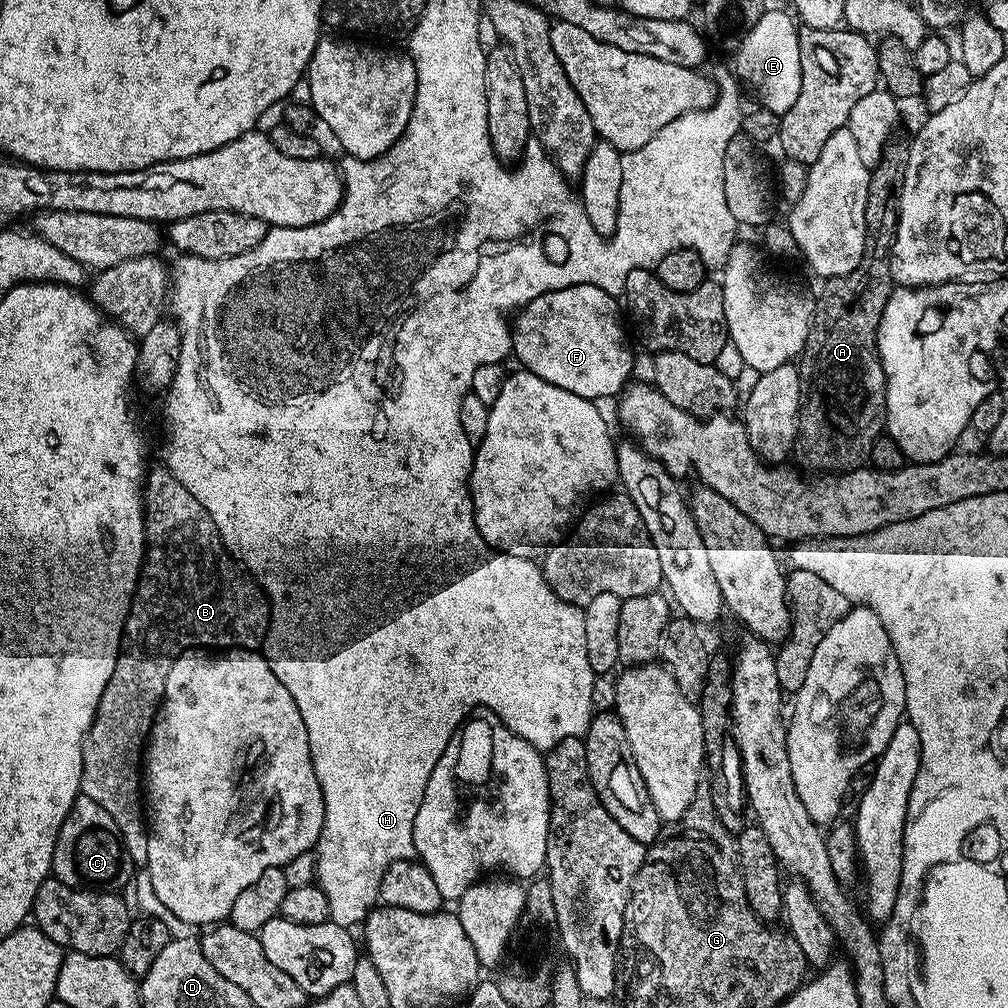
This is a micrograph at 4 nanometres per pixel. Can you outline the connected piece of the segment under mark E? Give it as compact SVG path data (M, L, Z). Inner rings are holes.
M764 11L762 18L758 18L758 26L739 41L734 72L756 91L759 107L783 116L794 102L798 102L798 90L802 90L802 62L798 54L800 28L791 15L772 11Z

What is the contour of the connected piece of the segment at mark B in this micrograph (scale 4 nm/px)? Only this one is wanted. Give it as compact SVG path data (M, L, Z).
M160 466L160 468L154 469L153 472L151 469L147 473L142 495L144 498L144 535L147 544L146 559L141 567L140 581L136 583L136 593L132 595L132 606L124 623L124 639L116 658L114 674L110 674L110 682L106 682L106 690L100 692L98 710L92 718L92 726L84 739L84 745L82 746L82 782L80 783L81 793L90 797L94 802L98 802L98 806L102 806L102 810L106 810L106 814L110 814L110 818L114 818L114 826L118 826L129 861L136 866L144 866L148 863L149 827L146 823L146 801L142 795L142 757L146 751L148 734L152 730L152 725L156 723L158 705L163 699L166 674L172 667L174 653L179 654L189 650L227 650L230 648L259 649L268 636L268 618L270 615L268 597L264 595L263 588L224 551L224 543L220 541L218 530L214 526L214 522L206 514L204 507L198 502L198 498L194 498L194 494L190 494L190 490L186 490L186 486L182 486L182 482L178 482L178 478L174 478L174 474L169 472L167 467Z

